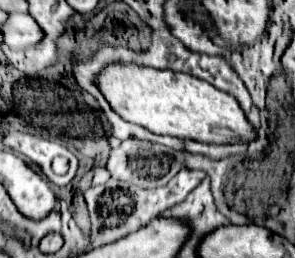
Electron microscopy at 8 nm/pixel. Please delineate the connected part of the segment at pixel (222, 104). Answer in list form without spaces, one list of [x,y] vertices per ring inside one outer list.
[[[134,64],[108,66],[96,78],[96,84],[116,114],[132,124],[148,128],[154,134],[166,134],[204,144],[250,144],[256,140],[256,128],[250,124],[244,110],[240,110],[236,98],[190,74],[154,70]]]

